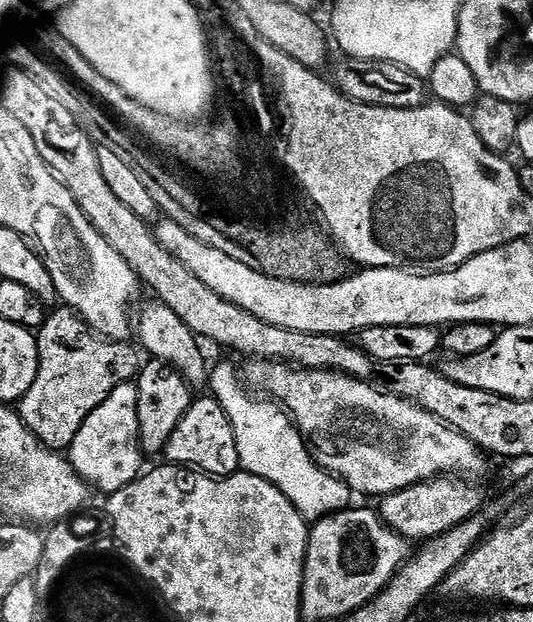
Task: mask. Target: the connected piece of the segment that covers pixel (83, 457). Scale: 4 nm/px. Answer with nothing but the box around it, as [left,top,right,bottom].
[66,382,146,493]

